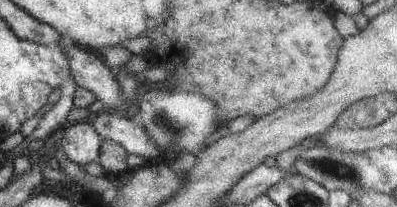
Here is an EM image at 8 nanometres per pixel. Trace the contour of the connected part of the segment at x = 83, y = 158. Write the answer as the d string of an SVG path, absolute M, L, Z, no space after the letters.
M90 121L65 125L60 136L61 149L69 160L80 166L97 160L104 140Z

